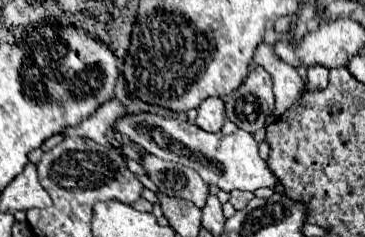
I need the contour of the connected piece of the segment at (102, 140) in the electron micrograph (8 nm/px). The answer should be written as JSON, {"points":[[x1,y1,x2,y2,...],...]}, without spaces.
{"points":[[111,99,111,101,103,103,93,115,85,117,77,127,65,127,65,129,63,129,63,135,89,137,89,139,93,139,95,143,109,147,105,135,111,131,111,125,115,123,115,119,117,119,119,115,123,115,123,113,125,113,123,105,121,105,119,101,115,101,115,99]]}

